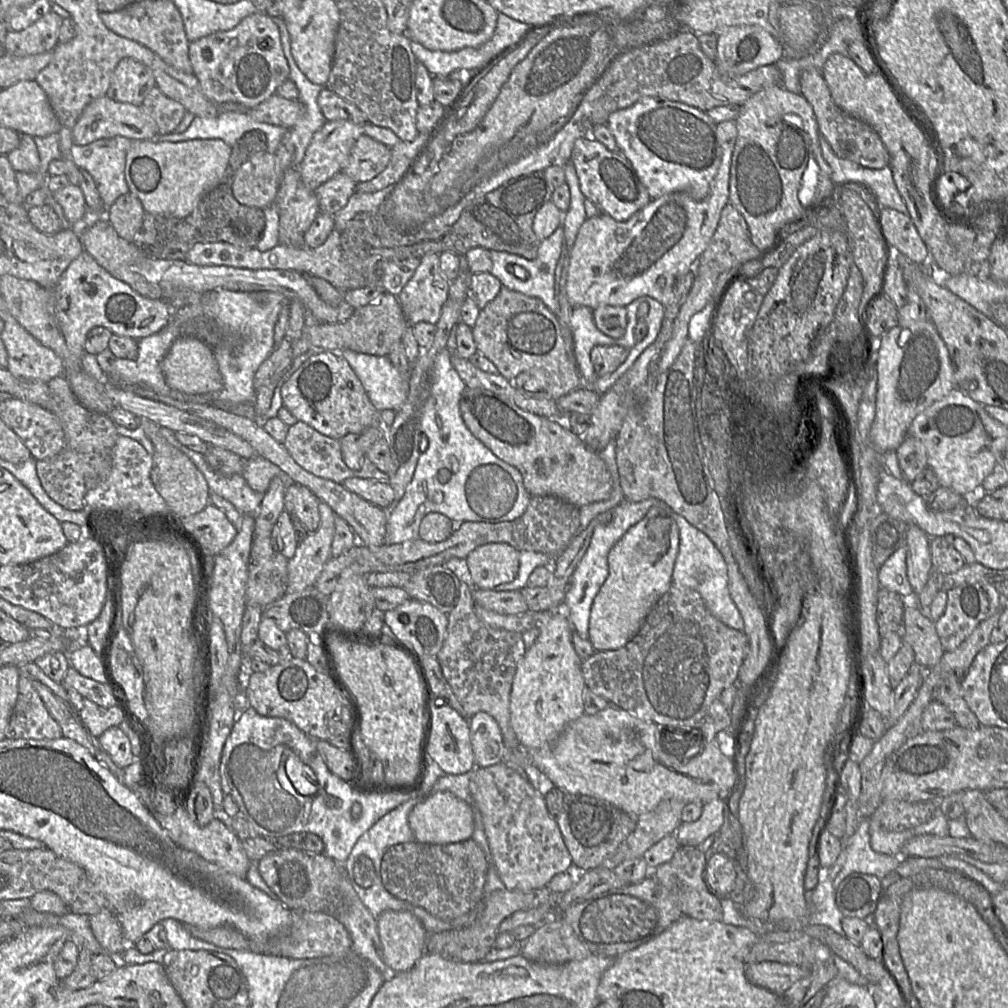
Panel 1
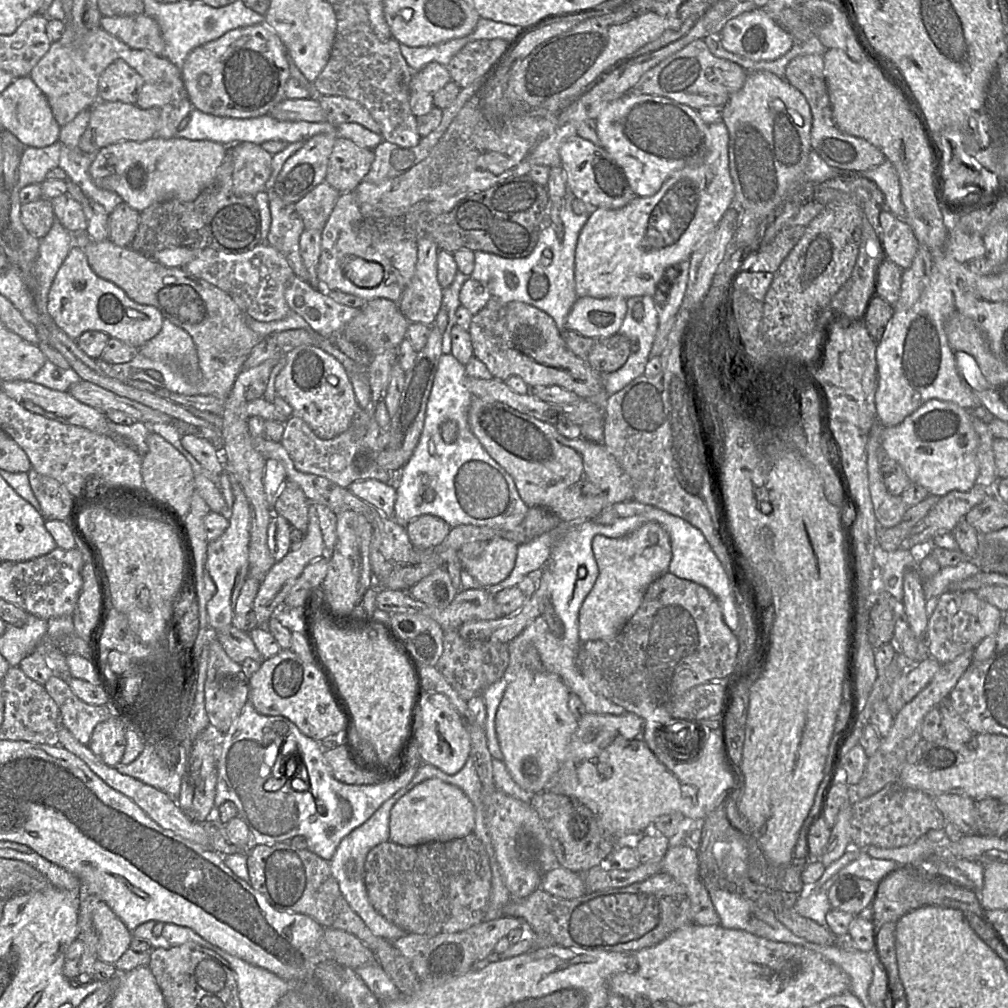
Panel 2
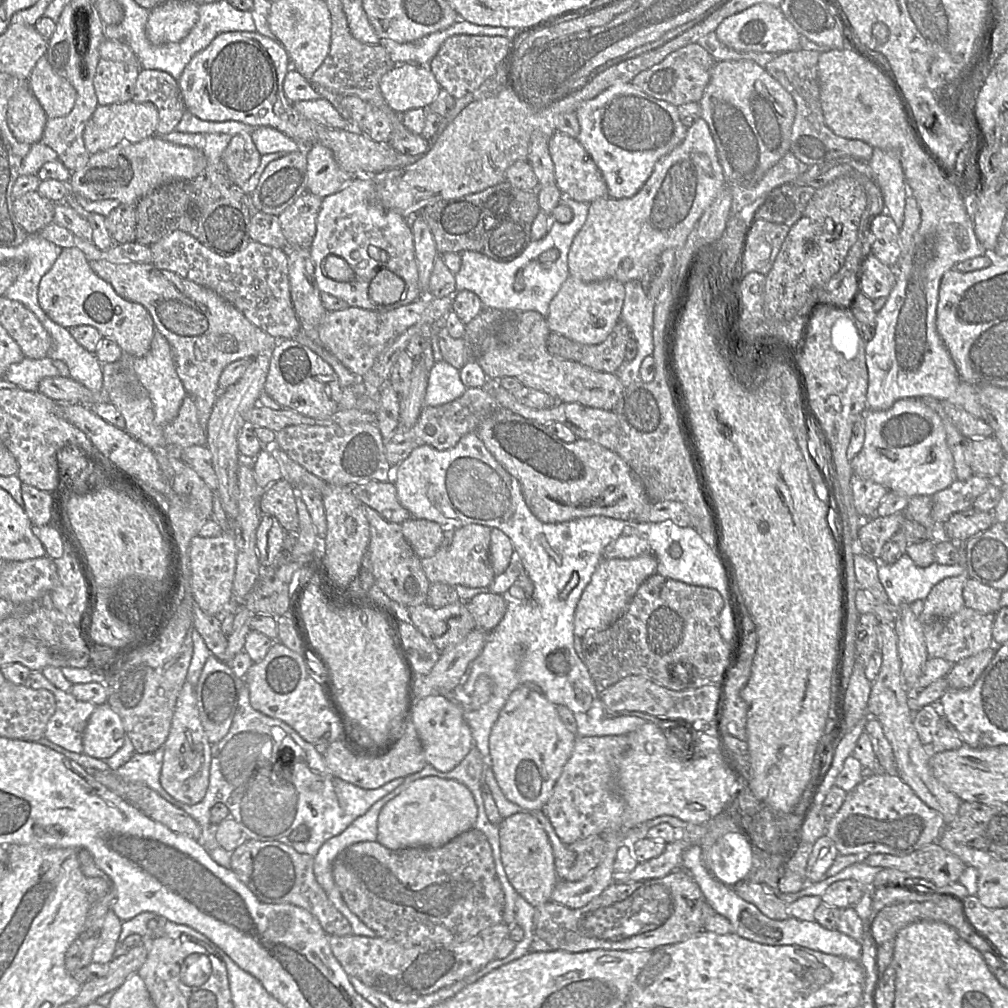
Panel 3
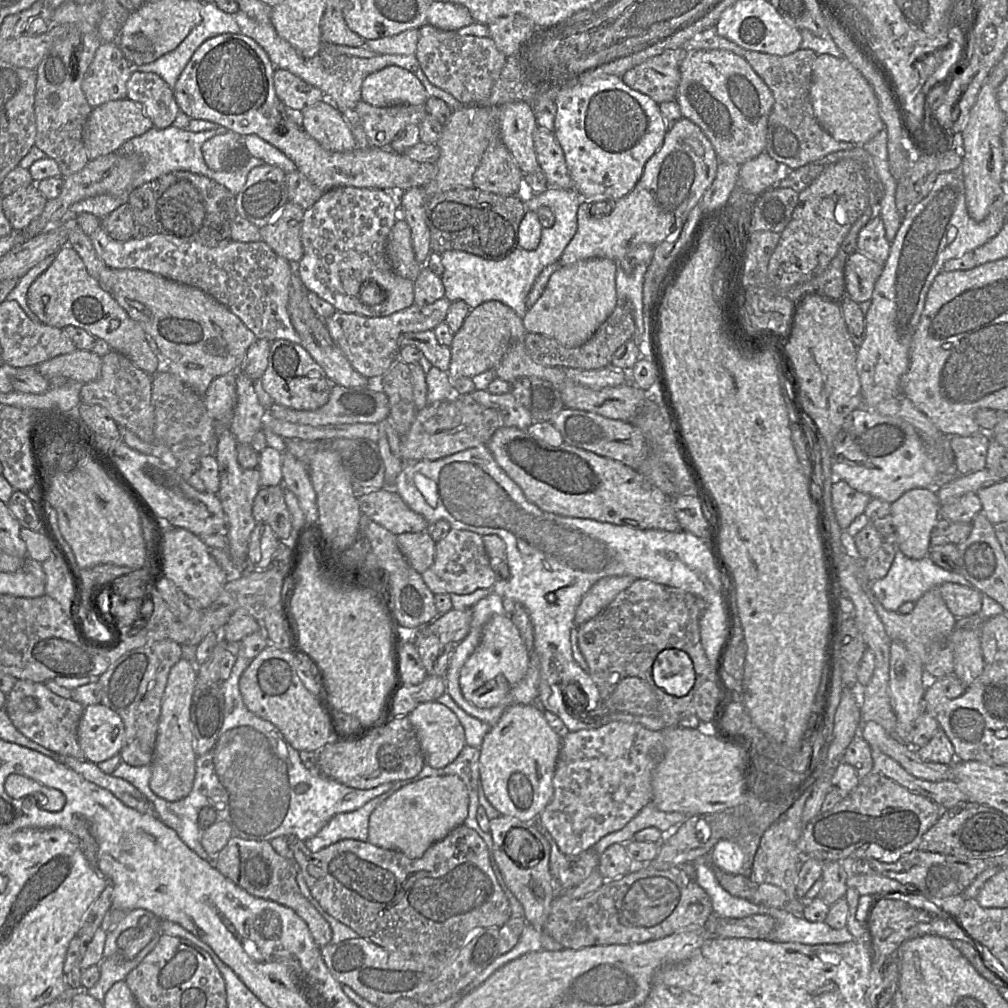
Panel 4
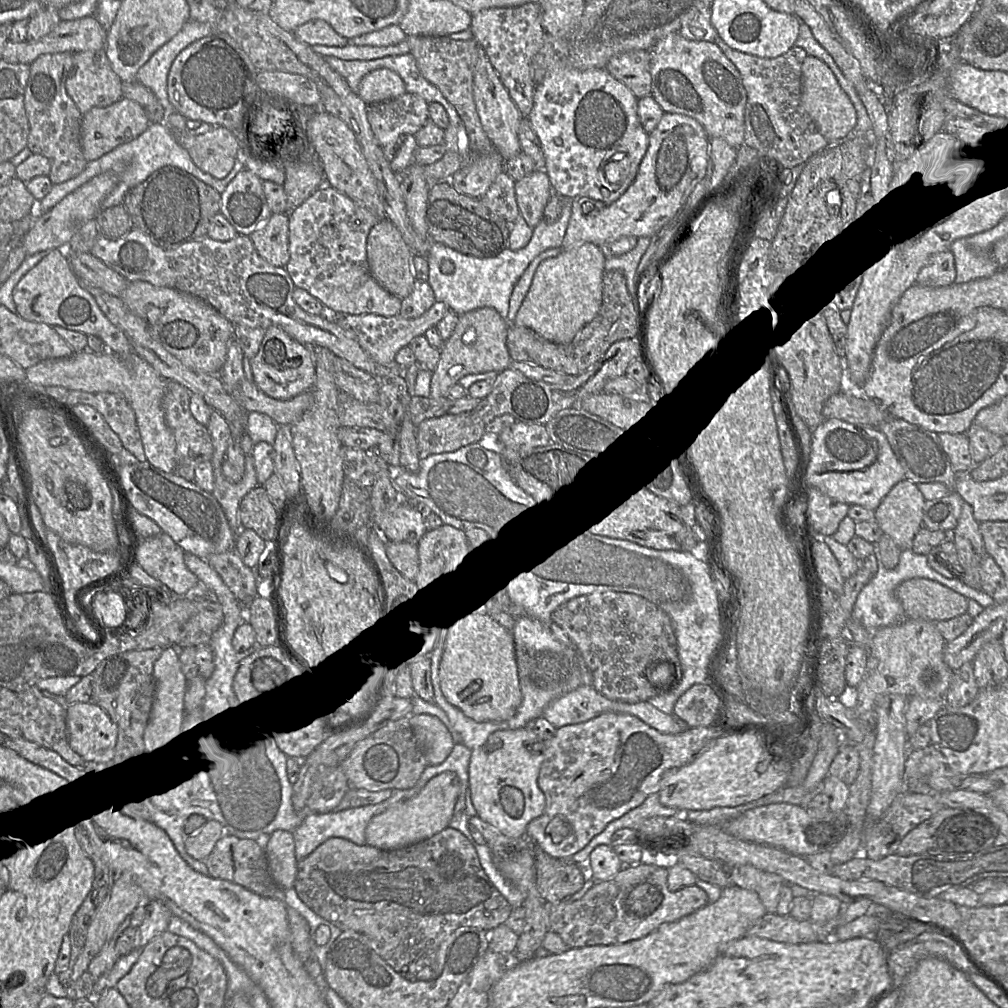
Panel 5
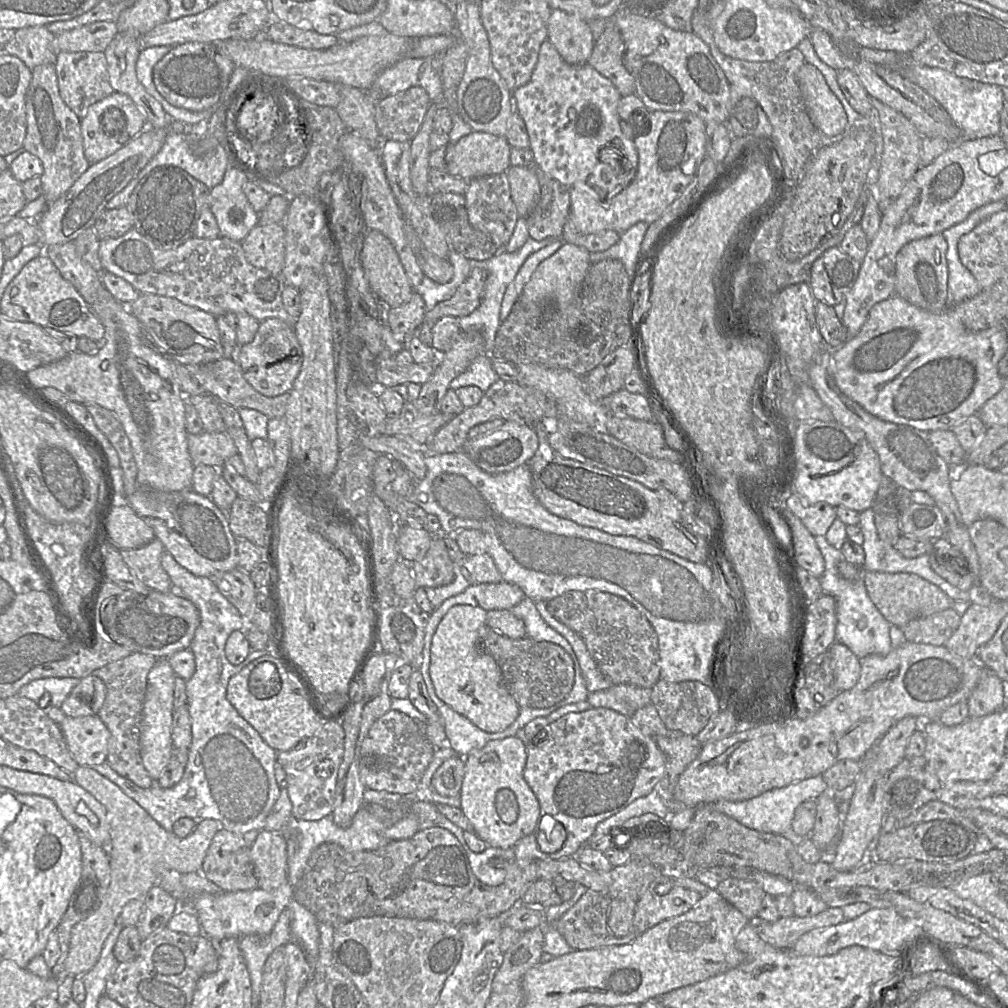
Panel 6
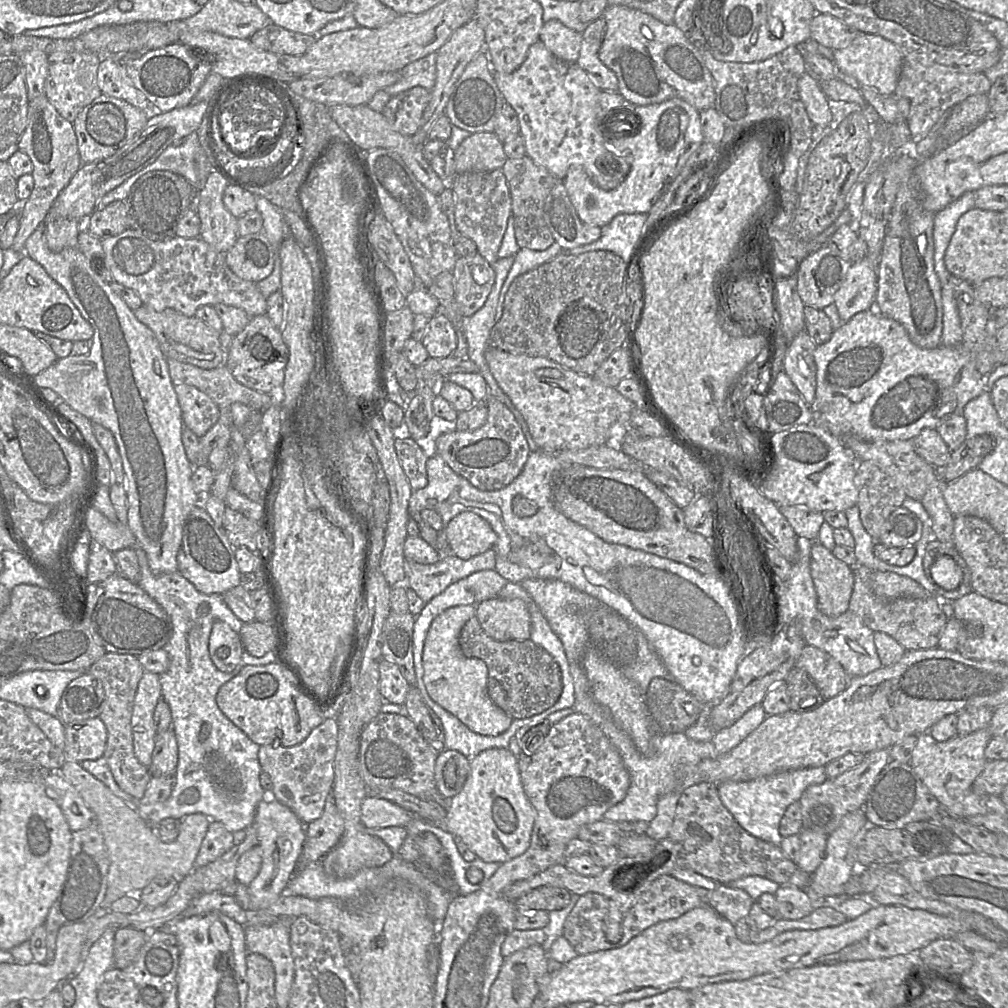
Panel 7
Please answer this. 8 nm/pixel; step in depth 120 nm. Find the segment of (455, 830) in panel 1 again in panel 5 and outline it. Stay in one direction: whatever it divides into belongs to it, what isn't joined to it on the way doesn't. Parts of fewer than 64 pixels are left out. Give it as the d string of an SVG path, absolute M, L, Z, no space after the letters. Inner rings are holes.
M442 772L431 778L415 797L398 802L369 821L366 844L382 849L404 848L441 832L449 826L460 794L460 781L455 772Z

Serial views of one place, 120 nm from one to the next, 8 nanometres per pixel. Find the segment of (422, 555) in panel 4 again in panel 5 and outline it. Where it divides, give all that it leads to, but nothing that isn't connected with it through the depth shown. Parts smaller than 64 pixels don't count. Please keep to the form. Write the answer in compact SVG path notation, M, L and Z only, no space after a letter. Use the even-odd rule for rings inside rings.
M387 542L386 553L402 577L415 585L420 574L418 545L410 542Z

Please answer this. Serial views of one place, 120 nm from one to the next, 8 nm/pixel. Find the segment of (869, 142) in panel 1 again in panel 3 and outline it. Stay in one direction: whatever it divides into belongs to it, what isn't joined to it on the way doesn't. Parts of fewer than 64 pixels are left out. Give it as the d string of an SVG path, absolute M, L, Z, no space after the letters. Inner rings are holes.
M807 49L784 52L777 54L765 66L765 70L789 92L795 102L796 113L791 128L789 151L808 166L842 157L869 162L873 154L872 146L858 139L837 136L824 121L818 80L819 55L818 51Z

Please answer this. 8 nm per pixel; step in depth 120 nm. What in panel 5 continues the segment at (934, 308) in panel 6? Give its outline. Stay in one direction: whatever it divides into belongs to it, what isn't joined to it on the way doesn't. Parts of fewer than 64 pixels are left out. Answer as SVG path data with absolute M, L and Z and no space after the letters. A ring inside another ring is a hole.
M951 249L935 255L918 273L917 283L923 286L942 287L954 283L955 260Z

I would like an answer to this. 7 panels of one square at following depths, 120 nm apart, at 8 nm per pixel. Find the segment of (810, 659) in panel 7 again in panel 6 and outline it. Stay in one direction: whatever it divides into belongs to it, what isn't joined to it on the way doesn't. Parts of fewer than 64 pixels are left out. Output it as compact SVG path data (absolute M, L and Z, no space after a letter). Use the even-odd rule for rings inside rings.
M837 641L829 648L829 654L837 689L841 692L853 688L860 677L860 659Z

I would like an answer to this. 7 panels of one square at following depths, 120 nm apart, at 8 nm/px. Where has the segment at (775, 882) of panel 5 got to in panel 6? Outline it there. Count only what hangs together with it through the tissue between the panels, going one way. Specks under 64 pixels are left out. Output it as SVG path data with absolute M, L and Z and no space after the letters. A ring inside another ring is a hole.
M734 877L723 879L716 889L728 903L749 920L758 916L767 895L759 883Z

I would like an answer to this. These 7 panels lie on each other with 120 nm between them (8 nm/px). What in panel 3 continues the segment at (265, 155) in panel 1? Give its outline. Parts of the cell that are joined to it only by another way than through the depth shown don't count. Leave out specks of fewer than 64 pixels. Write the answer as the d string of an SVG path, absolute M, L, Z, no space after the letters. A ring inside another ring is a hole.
M248 133L233 135L222 154L232 182L242 186L257 170L261 160L252 137Z

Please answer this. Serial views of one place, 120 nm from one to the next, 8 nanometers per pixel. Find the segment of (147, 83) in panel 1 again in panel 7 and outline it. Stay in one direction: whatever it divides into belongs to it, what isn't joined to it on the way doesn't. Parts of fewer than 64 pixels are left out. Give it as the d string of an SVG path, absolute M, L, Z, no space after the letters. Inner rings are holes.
M91 51L55 52L48 57L48 74L44 94L57 112L73 123L84 107L102 95L97 71L102 57Z

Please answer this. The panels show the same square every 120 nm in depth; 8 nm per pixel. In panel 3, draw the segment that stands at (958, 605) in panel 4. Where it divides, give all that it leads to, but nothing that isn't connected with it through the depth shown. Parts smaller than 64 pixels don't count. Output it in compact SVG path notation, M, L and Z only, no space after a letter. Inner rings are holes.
M968 579L963 589L964 606L979 613L995 615L1001 608L1002 592L984 585L974 579Z

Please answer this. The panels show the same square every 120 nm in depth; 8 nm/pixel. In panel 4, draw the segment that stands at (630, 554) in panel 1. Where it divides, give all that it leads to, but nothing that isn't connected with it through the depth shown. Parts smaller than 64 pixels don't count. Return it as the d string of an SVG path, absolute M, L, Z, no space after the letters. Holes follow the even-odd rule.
M632 576L604 577L598 580L582 598L575 613L574 627L577 629L600 614L635 580Z

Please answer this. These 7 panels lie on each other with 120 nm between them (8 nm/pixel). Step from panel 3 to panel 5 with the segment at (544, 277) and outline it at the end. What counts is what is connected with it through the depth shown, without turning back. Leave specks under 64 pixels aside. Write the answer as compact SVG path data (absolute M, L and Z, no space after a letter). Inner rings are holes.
M568 197L562 198L562 212L558 220L552 224L547 224L545 220L542 220L533 228L533 234L527 246L520 250L506 249L495 257L477 258L462 254L442 243L431 241L430 250L426 256L429 263L426 281L432 287L436 301L444 302L449 310L458 315L478 308L490 307L506 320L514 286L531 261L545 250L562 247L572 213L573 200ZM443 260L450 260L453 263L454 271L451 274L441 272L440 264Z

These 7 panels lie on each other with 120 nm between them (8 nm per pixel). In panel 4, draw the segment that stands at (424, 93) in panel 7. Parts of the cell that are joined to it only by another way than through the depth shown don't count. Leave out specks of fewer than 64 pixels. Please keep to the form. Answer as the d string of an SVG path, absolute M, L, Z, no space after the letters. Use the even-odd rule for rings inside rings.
M360 100L356 107L370 146L388 148L396 135L407 125L419 125L427 115L425 104L372 106Z

